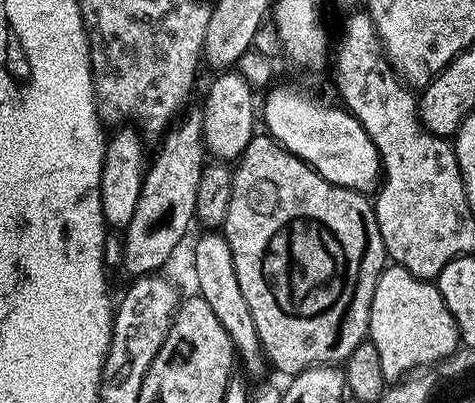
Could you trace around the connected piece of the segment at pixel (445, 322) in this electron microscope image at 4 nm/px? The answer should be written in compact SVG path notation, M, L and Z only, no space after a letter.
M396 264L386 265L375 284L375 296L371 296L367 338L379 352L382 376L385 380L397 380L420 367L431 367L448 357L459 346L457 325L451 312L445 307L445 301L441 299L439 288L432 281L411 276L411 272Z

